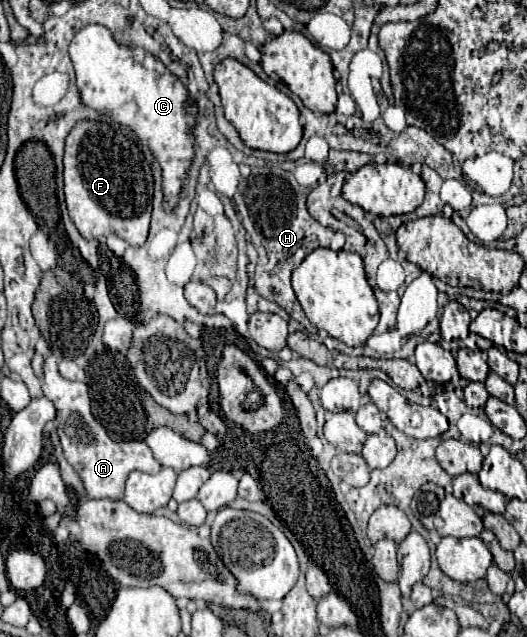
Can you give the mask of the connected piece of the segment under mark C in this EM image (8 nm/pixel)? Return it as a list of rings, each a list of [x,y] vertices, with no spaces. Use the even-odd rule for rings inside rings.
[[[103,25],[83,27],[69,45],[69,57],[77,73],[77,87],[83,103],[97,111],[109,111],[115,121],[131,127],[149,145],[163,167],[165,207],[175,207],[193,159],[189,127],[197,117],[195,107],[185,107],[189,97],[181,81],[153,55],[147,55],[145,63],[133,61],[131,49],[115,43],[109,29]]]

